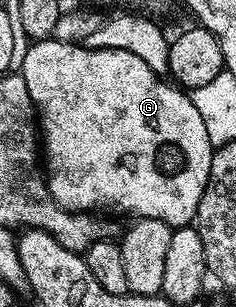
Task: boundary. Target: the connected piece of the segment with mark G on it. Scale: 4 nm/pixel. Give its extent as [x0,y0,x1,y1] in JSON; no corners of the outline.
[20,38,214,228]

